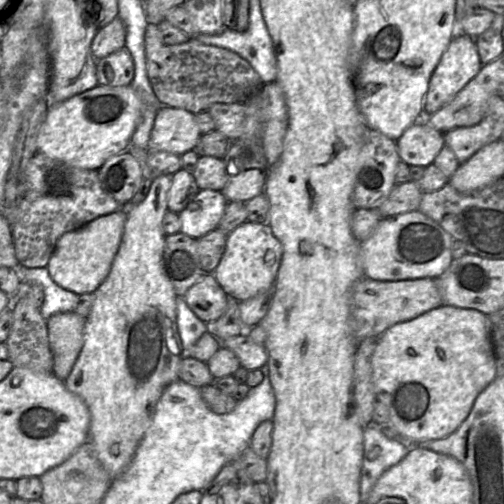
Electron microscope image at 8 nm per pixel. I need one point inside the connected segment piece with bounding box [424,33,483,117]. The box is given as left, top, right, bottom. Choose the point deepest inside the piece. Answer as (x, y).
(460, 63)

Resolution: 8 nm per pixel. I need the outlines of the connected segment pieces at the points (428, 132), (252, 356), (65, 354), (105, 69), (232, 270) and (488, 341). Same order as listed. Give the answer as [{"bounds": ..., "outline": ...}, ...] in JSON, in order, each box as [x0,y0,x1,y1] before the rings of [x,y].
[{"bounds":[396,121,445,167],"outline":[[[418,121],[405,130],[396,145],[401,161],[409,166],[427,167],[445,146],[444,133]]]},{"bounds":[221,333,268,370],"outline":[[[246,333],[231,336],[221,341],[221,346],[229,348],[247,370],[260,369],[267,364],[268,354],[264,345],[252,342]]]},{"bounds":[47,311,86,381],"outline":[[[74,311],[56,313],[47,320],[53,355],[53,373],[62,381],[69,376],[83,347],[86,318]]]},{"bounds":[96,47,134,86],"outline":[[[125,47],[96,60],[97,79],[101,86],[129,86],[134,70],[132,55]]]},{"bounds":[213,220,282,301],"outline":[[[247,220],[228,234],[224,253],[213,275],[228,297],[246,301],[273,289],[282,255],[282,245],[270,225]]]},{"bounds":[371,305,497,439],"outline":[[[441,305],[383,332],[377,338],[371,365],[375,397],[387,406],[391,427],[411,439],[445,438],[467,418],[477,396],[497,377],[491,321],[478,310]]]}]

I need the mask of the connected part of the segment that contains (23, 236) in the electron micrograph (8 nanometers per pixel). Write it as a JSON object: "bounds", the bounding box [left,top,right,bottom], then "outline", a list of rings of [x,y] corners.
{"bounds":[5,153,122,268],"outline":[[[36,153],[17,175],[7,175],[5,200],[10,208],[7,217],[12,231],[16,258],[19,264],[28,268],[44,268],[54,251],[58,239],[65,233],[80,229],[98,217],[122,209],[122,206],[108,195],[100,183],[97,170],[84,170],[52,159],[43,153]]]}

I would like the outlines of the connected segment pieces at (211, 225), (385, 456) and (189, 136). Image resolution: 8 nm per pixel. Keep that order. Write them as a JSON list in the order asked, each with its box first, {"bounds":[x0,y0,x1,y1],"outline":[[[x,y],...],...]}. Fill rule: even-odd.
[{"bounds":[180,190,228,239],"outline":[[[200,190],[180,212],[180,232],[199,239],[216,229],[228,200],[221,191]]]},{"bounds":[360,425,410,501],"outline":[[[377,425],[364,428],[364,455],[360,475],[360,499],[365,501],[380,476],[398,464],[410,451],[390,439]]]},{"bounds":[148,106,200,156],"outline":[[[162,106],[155,116],[148,149],[181,156],[193,150],[200,137],[195,114]]]}]

